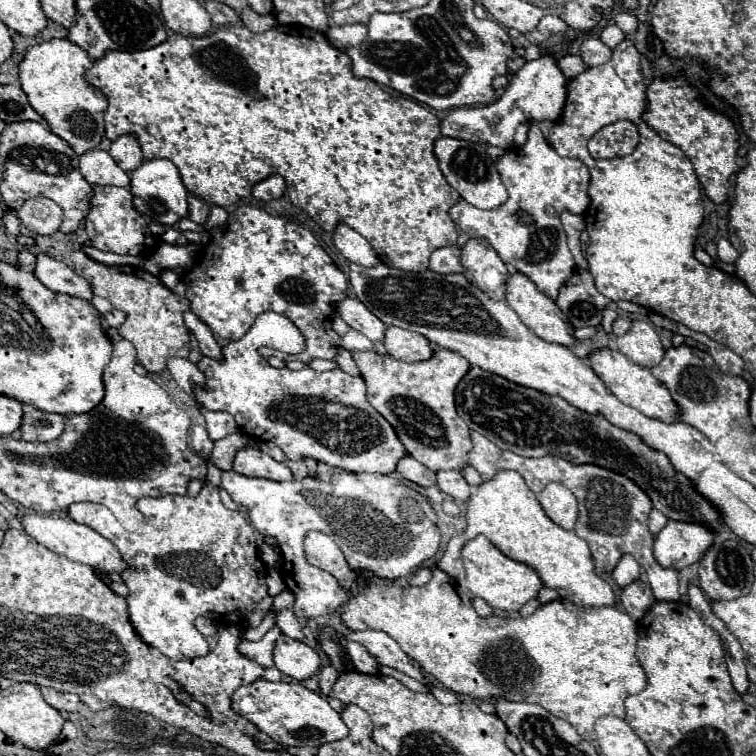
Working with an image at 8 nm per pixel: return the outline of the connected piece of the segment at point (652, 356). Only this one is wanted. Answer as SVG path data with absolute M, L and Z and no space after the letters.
M633 322L631 330L617 338L617 348L623 352L629 360L643 368L653 368L663 360L665 348L661 344L661 338L657 330L647 322Z

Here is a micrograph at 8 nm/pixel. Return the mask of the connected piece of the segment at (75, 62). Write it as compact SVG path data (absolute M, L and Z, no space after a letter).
M59 38L31 46L19 64L21 88L27 94L29 104L39 116L43 116L49 130L63 138L79 156L97 148L105 134L103 112L107 108L107 98L99 88L83 80L83 74L91 64L93 62L85 50Z

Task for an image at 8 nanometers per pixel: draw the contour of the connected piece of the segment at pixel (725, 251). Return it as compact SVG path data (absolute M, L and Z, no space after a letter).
M721 238L719 242L717 242L717 258L721 260L721 262L727 262L727 264L733 264L735 260L737 260L737 250L731 246L731 242L727 240L727 238Z

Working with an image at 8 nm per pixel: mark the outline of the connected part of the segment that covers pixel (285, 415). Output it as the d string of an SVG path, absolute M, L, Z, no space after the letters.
M257 316L253 328L239 338L223 346L221 358L201 358L201 372L207 378L207 388L197 386L193 390L195 400L207 410L229 412L237 426L243 428L247 436L257 440L275 442L289 460L313 458L325 462L333 468L343 468L347 472L379 472L389 474L395 470L395 464L405 456L403 444L397 440L391 424L367 402L365 382L361 376L351 376L339 368L329 372L315 372L309 366L303 370L277 370L263 356L257 354L261 346L261 316Z

